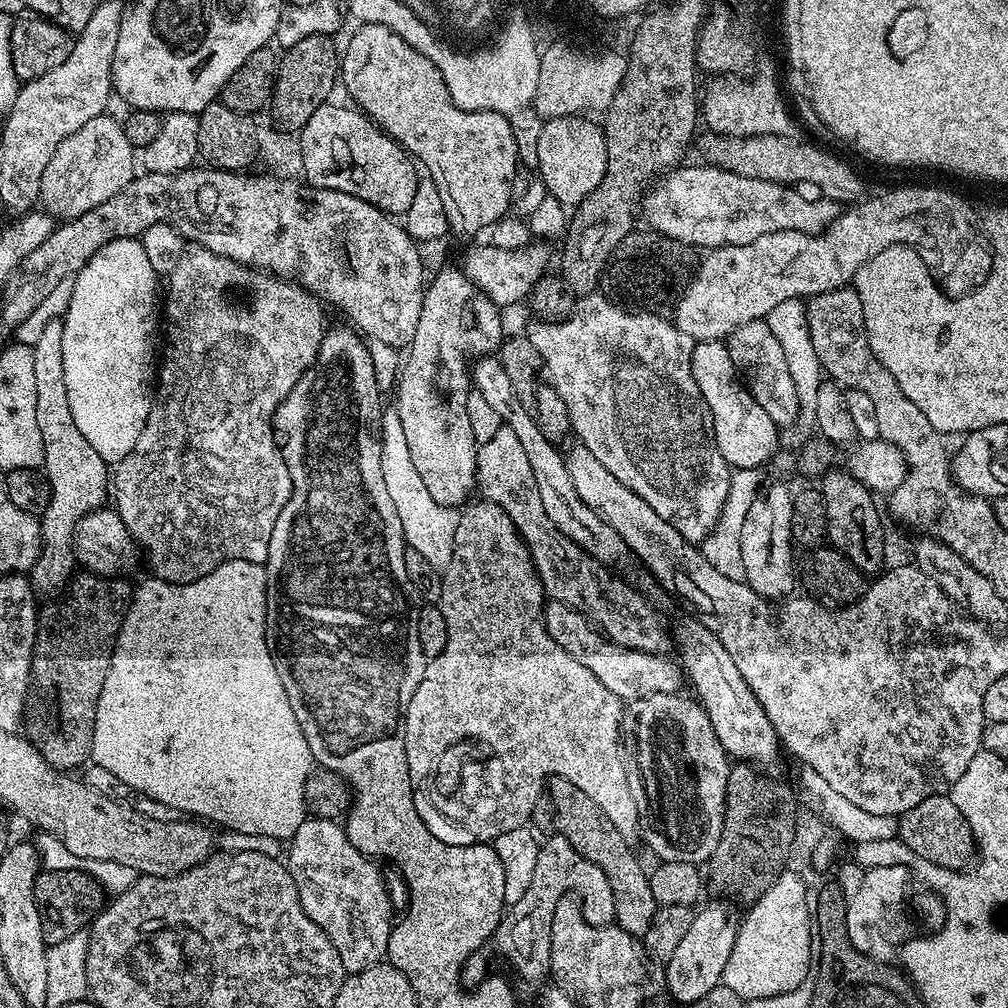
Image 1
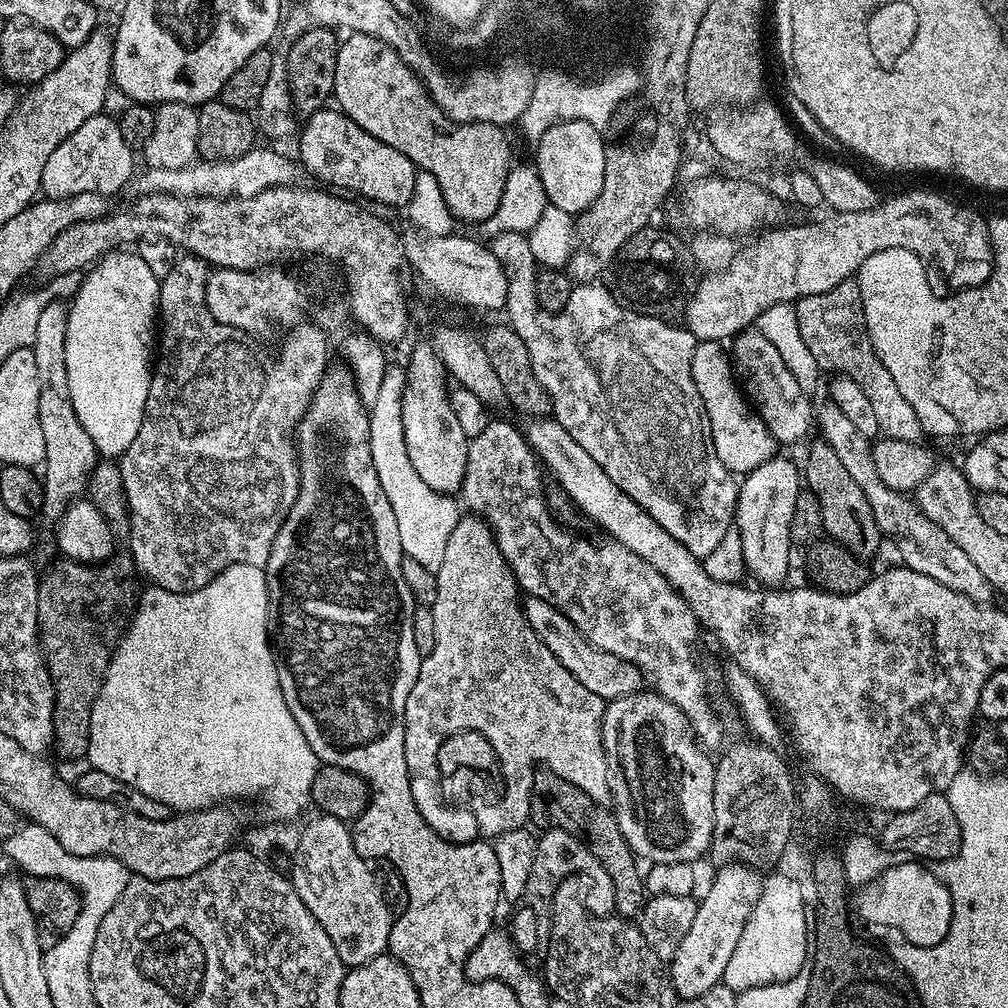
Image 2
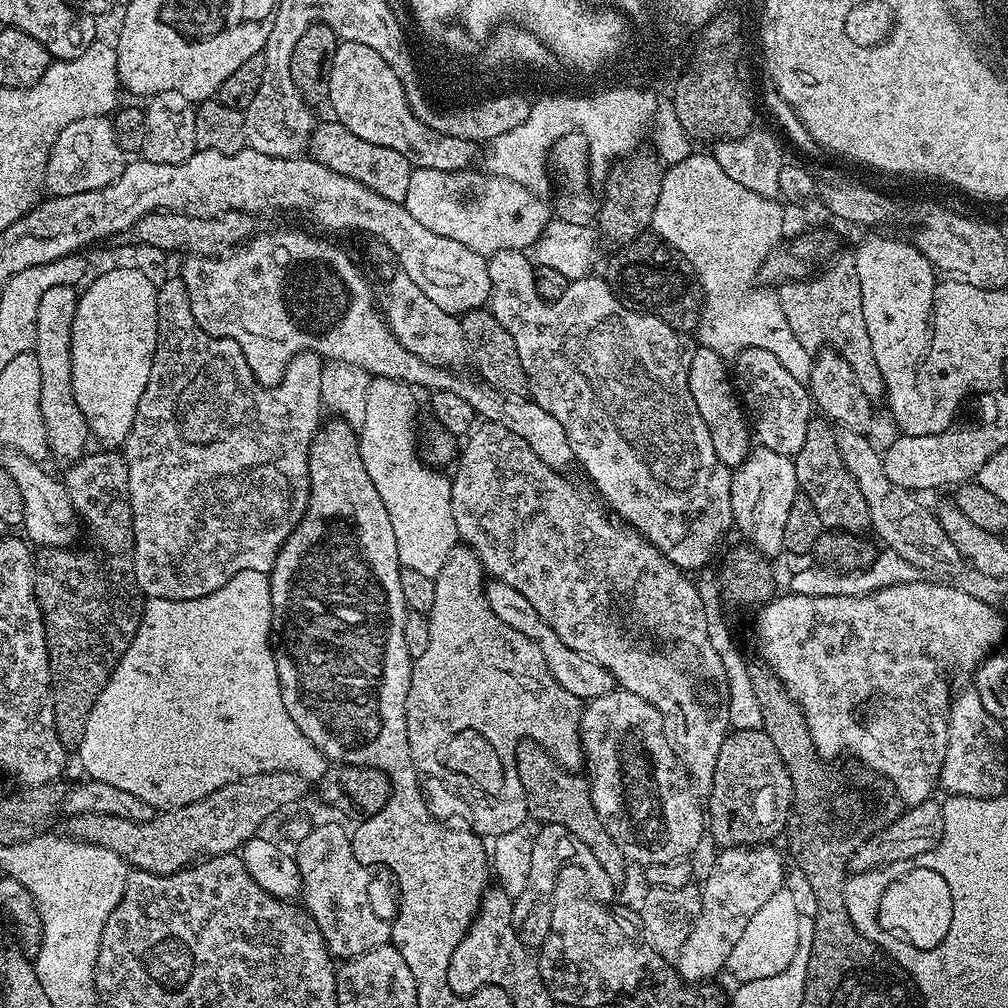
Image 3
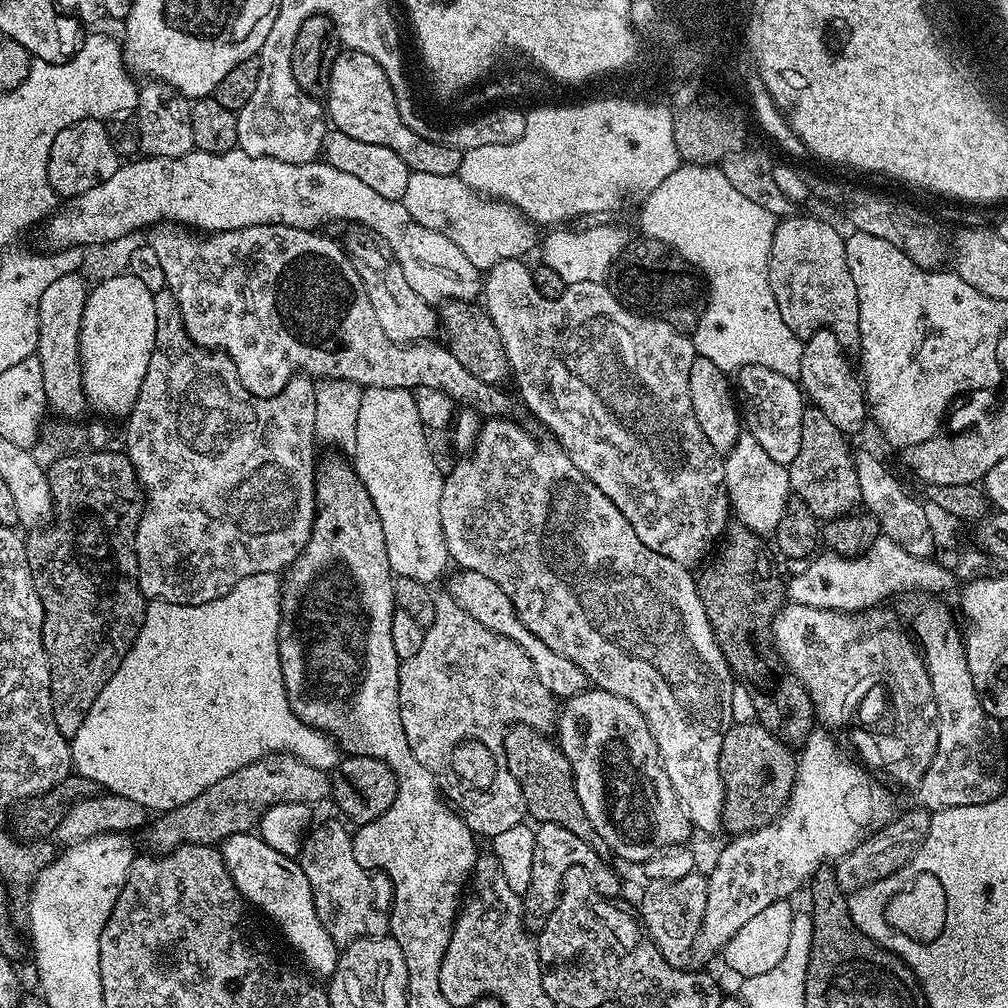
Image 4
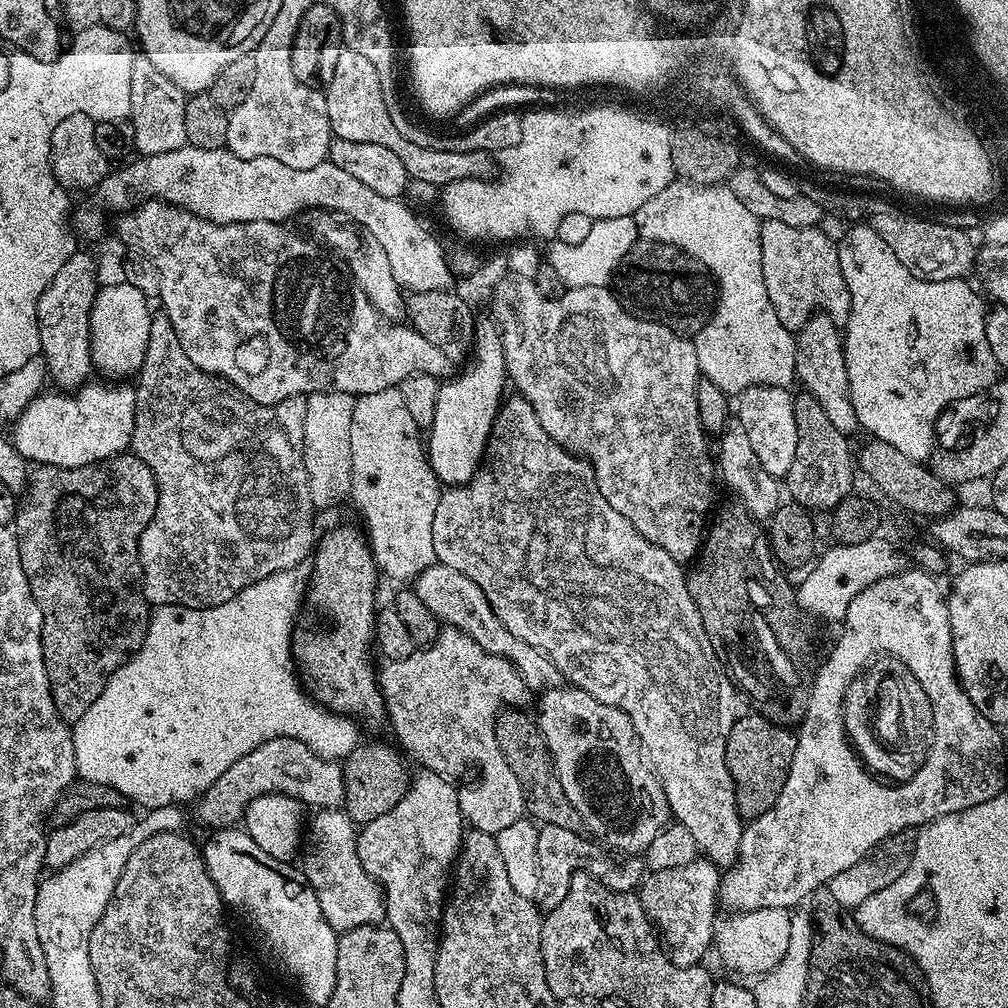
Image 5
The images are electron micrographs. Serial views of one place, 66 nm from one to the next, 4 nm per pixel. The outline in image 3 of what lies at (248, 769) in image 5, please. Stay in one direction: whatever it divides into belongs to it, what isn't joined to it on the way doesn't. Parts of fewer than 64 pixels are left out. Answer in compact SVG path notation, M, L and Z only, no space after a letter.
M263 772L245 780L230 782L214 790L214 794L206 794L206 798L190 802L190 806L169 812L157 811L156 816L146 822L83 812L67 821L66 832L73 840L101 844L116 852L133 869L165 876L189 867L201 858L226 856L243 849L275 812L298 803L307 788L310 788L309 781L297 772Z

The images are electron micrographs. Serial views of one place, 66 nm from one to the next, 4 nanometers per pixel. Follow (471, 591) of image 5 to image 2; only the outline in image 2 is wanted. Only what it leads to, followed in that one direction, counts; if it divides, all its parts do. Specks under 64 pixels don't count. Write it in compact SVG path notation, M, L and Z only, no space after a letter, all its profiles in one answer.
M528 596L523 601L522 607L524 617L528 619L529 626L538 634L538 638L546 642L554 658L558 658L558 662L562 662L562 666L566 666L566 670L570 670L570 674L578 678L578 682L582 682L582 686L594 690L594 694L598 694L605 702L632 696L641 691L642 673L639 668L614 654L598 650L572 625L570 618L566 618L566 614L550 606L550 602L540 600L537 596Z

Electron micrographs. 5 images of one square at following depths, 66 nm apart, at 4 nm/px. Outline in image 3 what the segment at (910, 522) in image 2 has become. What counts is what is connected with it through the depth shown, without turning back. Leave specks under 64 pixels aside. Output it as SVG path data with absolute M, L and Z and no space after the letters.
M840 428L836 434L838 454L842 454L842 462L846 462L846 470L850 470L850 478L858 482L858 490L862 490L862 498L866 498L866 510L870 510L870 528L873 533L876 531L875 539L885 549L900 554L907 562L920 568L924 574L955 573L961 567L962 557L958 546L954 546L946 530L942 530L939 515L933 509L931 512L920 501L923 499L917 493L890 482L883 455L878 448L876 452L875 446L868 439L867 435L849 428Z

